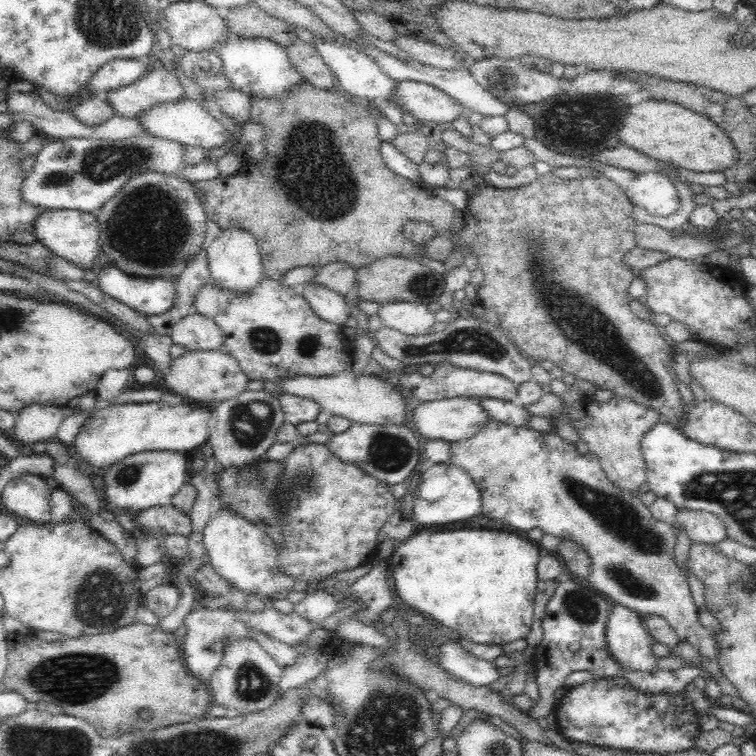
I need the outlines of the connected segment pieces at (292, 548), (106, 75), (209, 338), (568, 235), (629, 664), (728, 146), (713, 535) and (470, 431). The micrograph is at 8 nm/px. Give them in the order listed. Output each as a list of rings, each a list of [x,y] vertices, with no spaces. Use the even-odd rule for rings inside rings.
[[[325,443],[298,445],[284,459],[284,467],[286,470],[280,476],[276,498],[286,504],[286,520],[290,522],[286,524],[283,521],[280,525],[286,537],[287,548],[279,550],[279,565],[285,572],[296,577],[296,580],[307,580],[314,585],[316,582],[324,582],[326,576],[336,572],[350,571],[373,562],[378,551],[378,532],[396,512],[396,499],[388,485],[357,466],[342,462],[330,452]]]
[[[138,58],[113,59],[96,72],[96,75],[88,82],[93,96],[108,90],[116,90],[122,86],[128,86],[136,80],[149,74],[146,64]]]
[[[196,311],[190,312],[188,315],[181,318],[172,330],[171,340],[176,344],[186,346],[188,351],[207,351],[223,349],[224,336],[213,318],[204,316]]]
[[[551,172],[543,176],[537,176],[535,180],[520,188],[492,188],[488,184],[478,188],[470,197],[469,205],[463,210],[463,231],[457,235],[453,231],[453,242],[461,250],[466,252],[466,247],[471,246],[479,257],[478,268],[482,269],[485,280],[477,289],[477,298],[487,310],[494,311],[497,318],[504,322],[504,327],[510,331],[513,342],[518,349],[532,363],[540,360],[549,360],[558,365],[563,374],[572,374],[574,380],[585,380],[600,390],[609,390],[614,397],[627,398],[634,404],[639,404],[644,408],[655,410],[659,416],[664,416],[671,420],[676,427],[686,422],[686,405],[682,402],[682,395],[678,391],[678,377],[674,368],[674,349],[663,332],[654,323],[644,322],[635,317],[632,312],[629,300],[626,298],[627,288],[633,281],[636,274],[626,268],[621,261],[622,255],[635,247],[635,231],[638,229],[638,222],[634,218],[633,204],[628,201],[623,189],[613,182],[606,179],[606,176],[598,173],[598,176],[582,176],[576,180],[562,180],[553,176]]]
[[[616,605],[610,610],[605,622],[605,648],[612,659],[626,673],[654,673],[659,669],[659,658],[652,651],[654,638],[643,626],[642,616],[622,606]]]
[[[649,99],[629,104],[628,114],[617,134],[622,144],[692,172],[723,171],[738,158],[731,140],[716,124],[672,101]]]
[[[680,508],[679,513],[676,512],[674,529],[680,526],[686,527],[692,543],[715,544],[729,538],[725,523],[711,512]]]
[[[475,397],[441,398],[430,402],[418,402],[412,407],[410,422],[416,432],[425,439],[444,439],[448,442],[472,436],[488,419]]]

